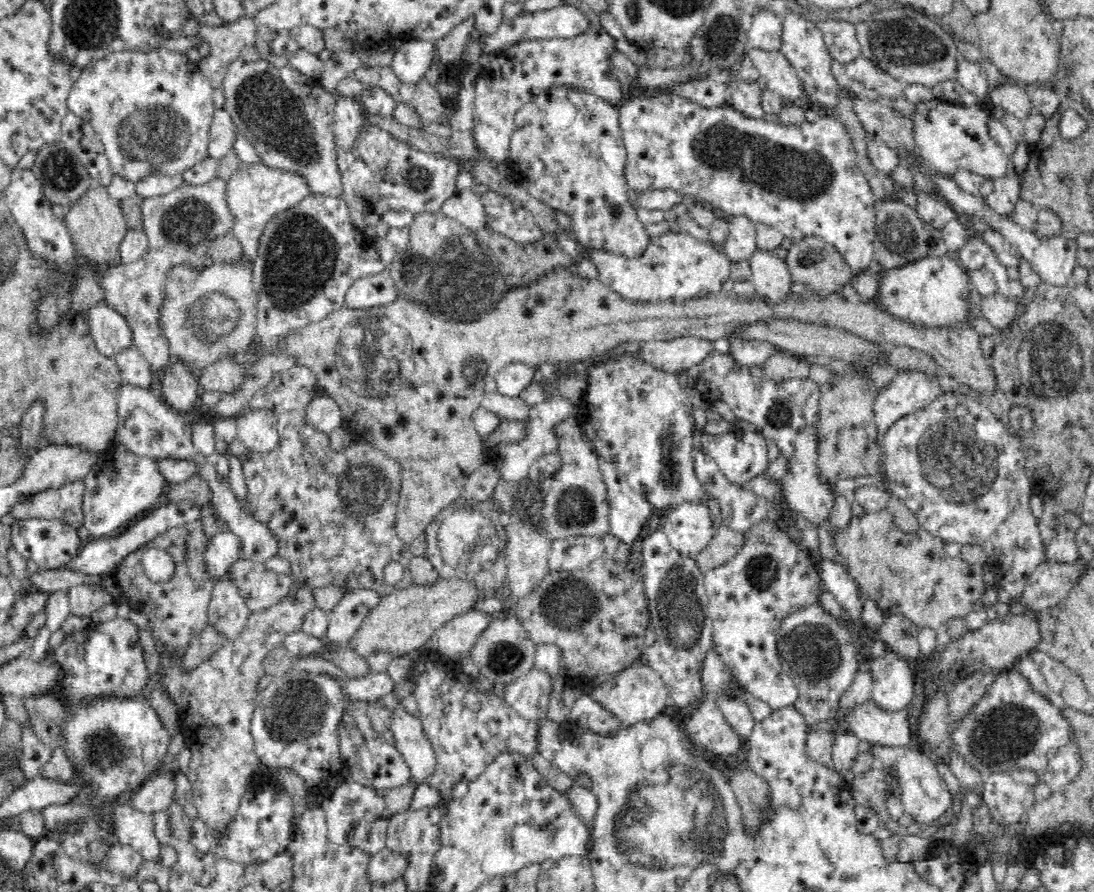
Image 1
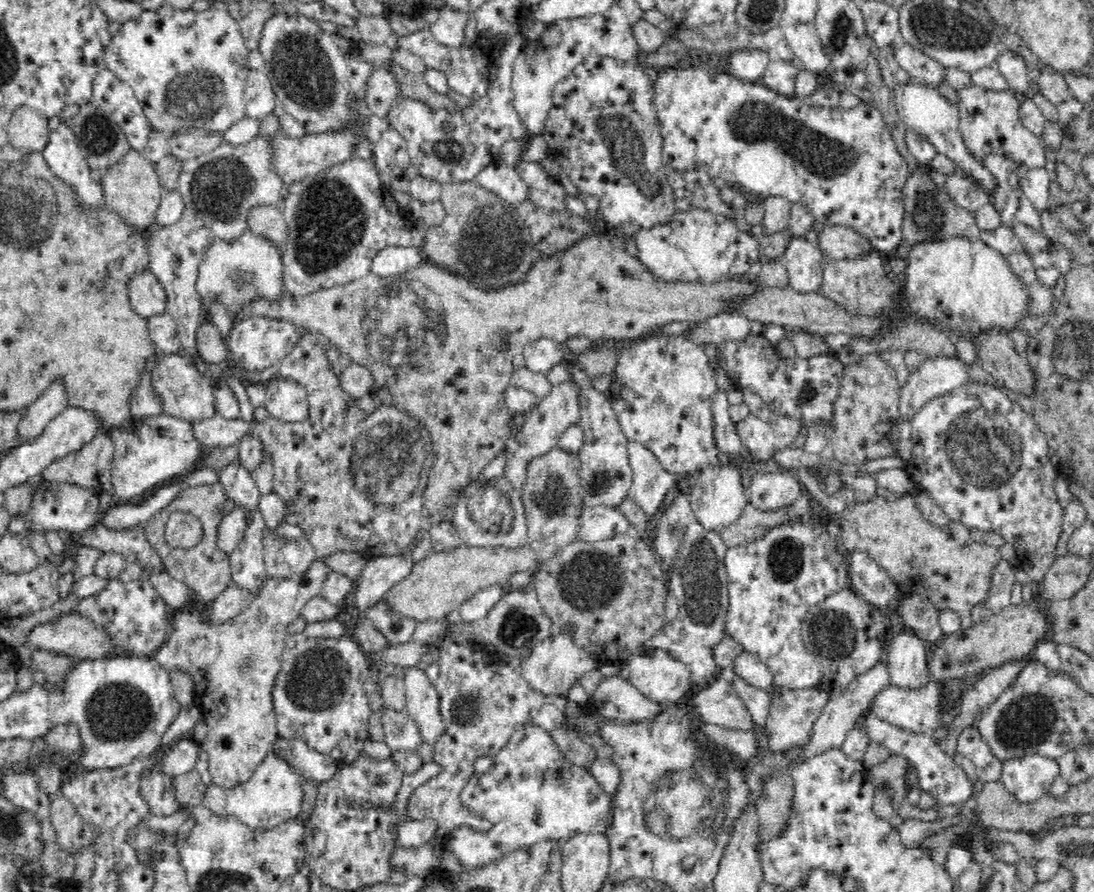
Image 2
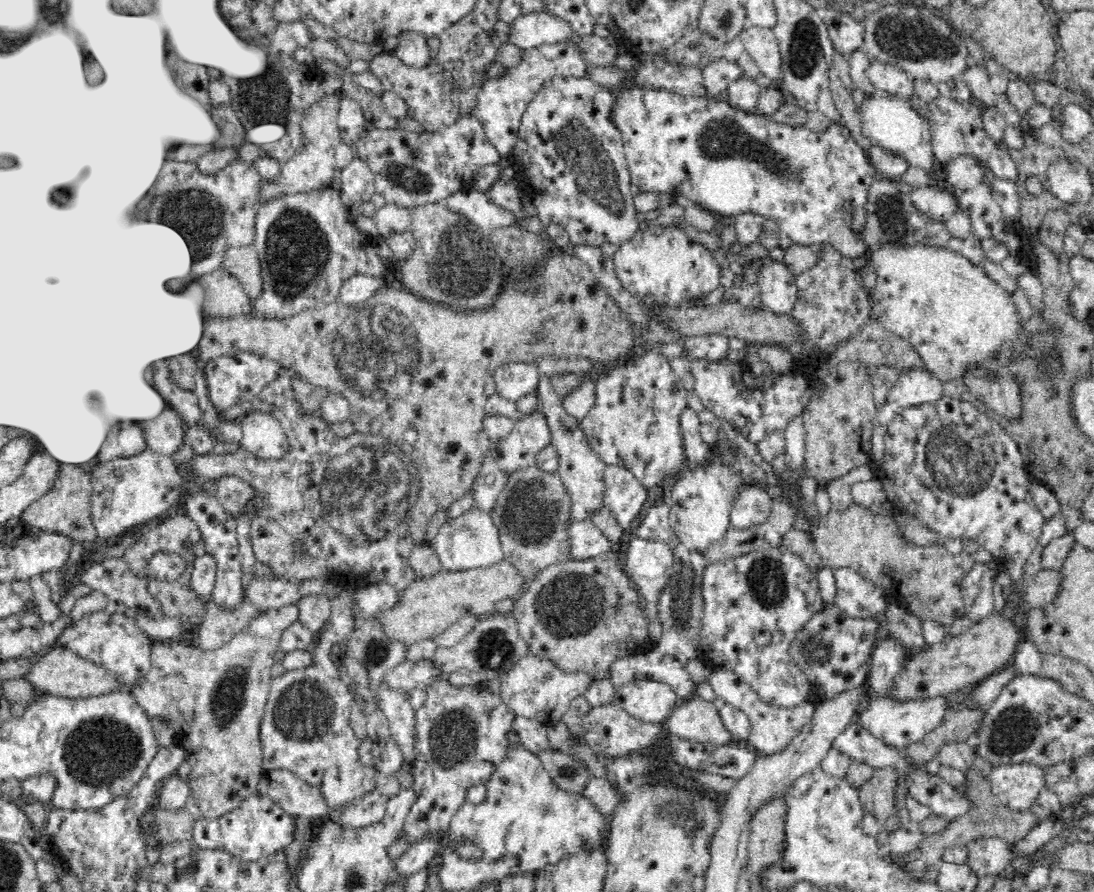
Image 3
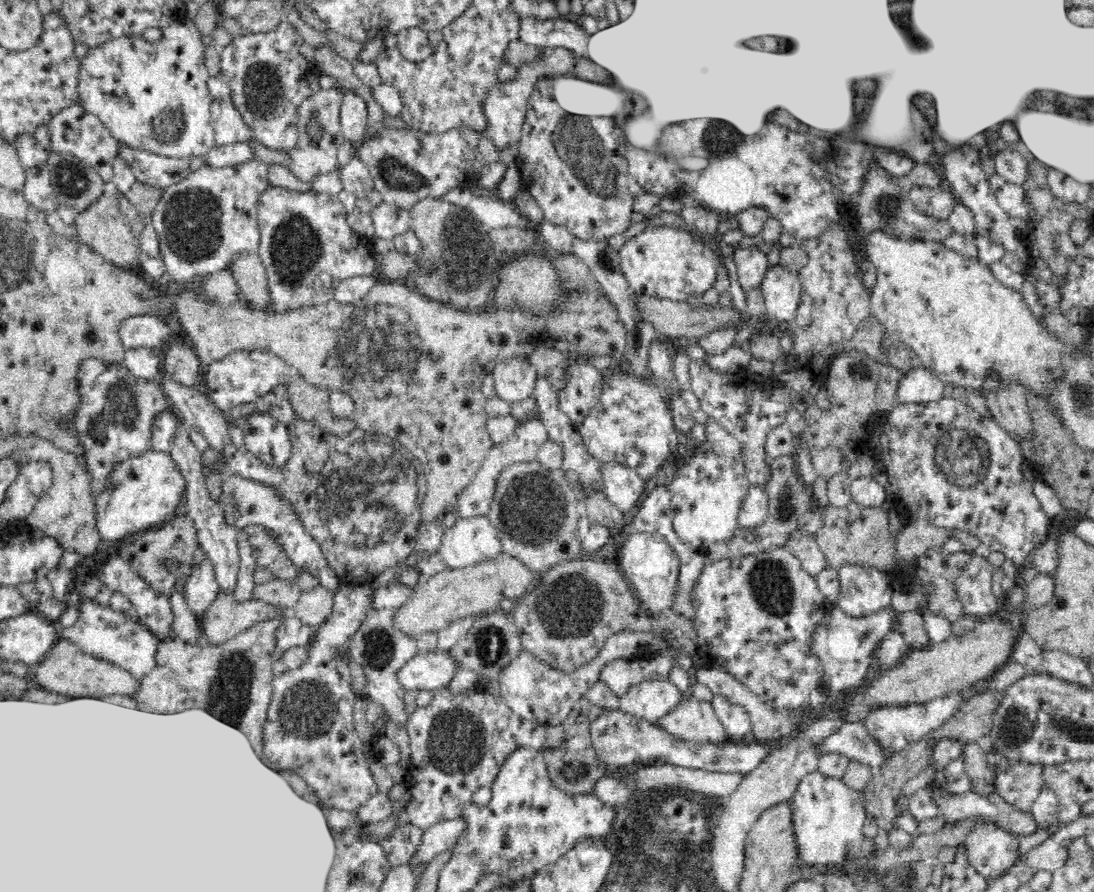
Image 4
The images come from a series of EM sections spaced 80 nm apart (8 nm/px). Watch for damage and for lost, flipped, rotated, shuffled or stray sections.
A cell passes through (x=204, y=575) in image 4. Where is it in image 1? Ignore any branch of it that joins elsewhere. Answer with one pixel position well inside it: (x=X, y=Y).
(x=224, y=551)

